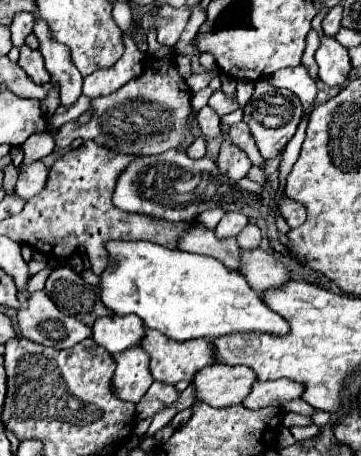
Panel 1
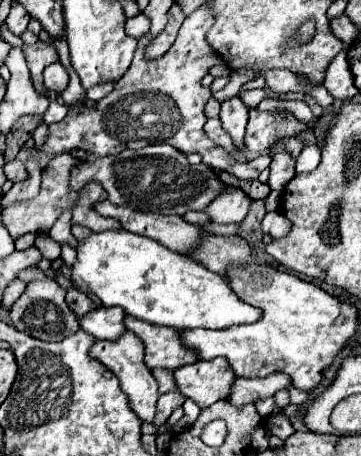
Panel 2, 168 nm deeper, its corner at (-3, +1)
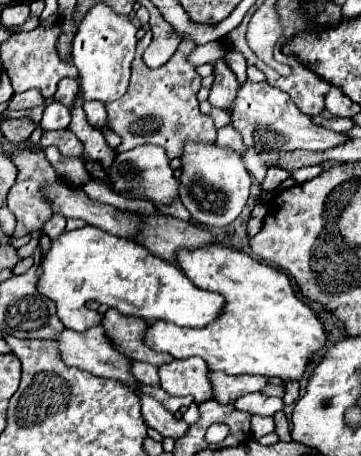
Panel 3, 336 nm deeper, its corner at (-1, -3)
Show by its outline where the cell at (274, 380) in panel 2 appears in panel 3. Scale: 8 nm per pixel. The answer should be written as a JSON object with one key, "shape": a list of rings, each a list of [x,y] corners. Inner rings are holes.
{"shape":[[[210,372],[210,382],[214,386],[214,398],[222,404],[232,404],[240,396],[260,392],[268,386],[268,378],[264,376],[228,376],[222,372]]]}

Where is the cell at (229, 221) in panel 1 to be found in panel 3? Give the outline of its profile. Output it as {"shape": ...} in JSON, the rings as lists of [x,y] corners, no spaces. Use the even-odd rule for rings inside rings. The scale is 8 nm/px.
{"shape":[[[186,144],[182,154],[182,204],[190,210],[192,218],[202,226],[228,226],[232,224],[242,208],[246,206],[250,194],[250,174],[244,168],[240,155],[232,150],[220,148],[216,144]]]}

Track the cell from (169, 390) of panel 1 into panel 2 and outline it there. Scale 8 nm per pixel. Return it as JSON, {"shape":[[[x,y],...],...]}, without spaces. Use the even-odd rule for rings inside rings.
{"shape":[[[156,368],[156,370],[152,370],[152,374],[154,374],[154,378],[158,380],[158,392],[160,392],[160,394],[166,394],[166,392],[172,392],[172,390],[176,390],[176,384],[174,384],[172,370]]]}

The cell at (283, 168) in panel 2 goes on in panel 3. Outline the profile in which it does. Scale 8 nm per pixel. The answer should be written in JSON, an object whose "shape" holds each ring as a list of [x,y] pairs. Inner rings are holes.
{"shape":[[[268,168],[268,174],[266,174],[264,182],[260,184],[260,188],[266,190],[266,192],[274,192],[274,190],[280,188],[280,184],[282,184],[288,176],[290,176],[290,172],[284,170],[284,168]]]}

